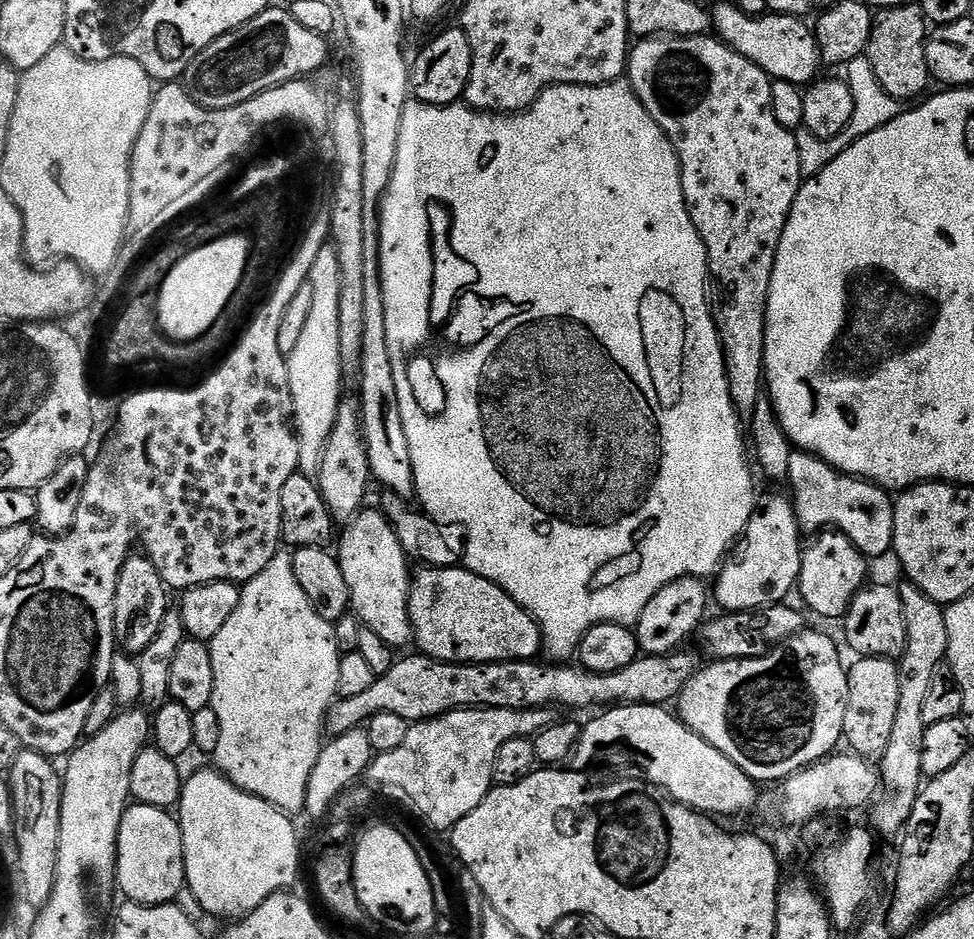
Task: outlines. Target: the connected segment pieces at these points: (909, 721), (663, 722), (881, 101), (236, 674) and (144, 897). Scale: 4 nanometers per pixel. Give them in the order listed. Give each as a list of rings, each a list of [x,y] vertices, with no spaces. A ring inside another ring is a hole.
[[[904,582],[898,591],[902,598],[902,618],[906,618],[906,650],[899,658],[898,711],[886,754],[878,762],[882,795],[871,805],[871,827],[884,836],[899,837],[903,833],[914,802],[920,796],[922,781],[922,710],[926,707],[926,697],[930,695],[930,685],[934,682],[934,670],[948,658],[948,635],[944,608],[931,600],[918,586]]]
[[[622,704],[593,715],[596,717],[581,727],[576,748],[570,757],[571,771],[587,773],[588,768],[609,768],[616,772],[612,774],[625,780],[645,780],[647,784],[658,786],[668,793],[679,804],[712,818],[750,811],[756,804],[757,781],[749,778],[733,760],[726,758],[722,750],[710,746],[706,738],[694,734],[694,730],[687,728],[675,711],[668,710],[658,704]]]
[[[868,59],[855,60],[850,65],[850,72],[852,72],[850,83],[854,94],[854,118],[850,118],[850,126],[846,126],[846,130],[842,134],[838,134],[838,138],[826,138],[825,140],[806,130],[796,132],[801,177],[817,176],[822,169],[830,166],[830,162],[834,162],[834,158],[838,158],[838,154],[842,154],[842,150],[846,150],[854,142],[858,142],[858,138],[866,138],[866,134],[886,126],[886,122],[898,118],[901,114],[901,101],[890,98],[890,94],[886,94],[886,90],[882,90],[878,78],[874,74],[874,66],[870,66]]]
[[[291,551],[276,552],[270,558],[270,566],[241,587],[238,610],[214,634],[210,647],[214,662],[211,708],[218,714],[218,722],[222,722],[222,738],[214,754],[215,767],[234,786],[270,802],[281,812],[303,813],[306,782],[310,782],[310,770],[314,770],[314,762],[318,762],[320,749],[326,743],[328,711],[338,699],[338,662],[342,653],[333,621],[322,618],[310,598],[306,598],[306,590],[298,586]],[[291,780],[292,792],[284,792]]]
[[[129,803],[122,814],[122,826],[118,830],[115,883],[118,888],[120,884],[121,890],[124,891],[123,899],[134,904],[171,904],[180,891],[185,891],[182,830],[179,819],[169,809]]]

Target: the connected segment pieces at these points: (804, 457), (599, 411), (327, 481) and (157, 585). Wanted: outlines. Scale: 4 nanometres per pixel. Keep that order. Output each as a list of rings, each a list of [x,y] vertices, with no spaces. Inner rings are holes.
[[[799,450],[790,454],[787,483],[792,484],[790,495],[792,505],[796,508],[796,521],[805,533],[816,534],[821,530],[841,532],[869,558],[892,552],[894,500],[885,489],[869,480],[839,472],[836,468],[831,468],[825,460],[819,460],[817,456]]]
[[[623,79],[612,84],[557,84],[541,94],[530,108],[522,112],[501,114],[499,112],[477,112],[467,103],[457,102],[444,107],[424,104],[415,98],[409,99],[402,114],[402,130],[398,134],[398,154],[394,162],[392,177],[388,183],[378,209],[380,221],[380,281],[386,302],[386,342],[390,342],[390,358],[394,362],[394,386],[398,386],[398,406],[402,406],[402,426],[406,426],[406,442],[410,442],[410,458],[416,462],[416,496],[424,496],[423,511],[437,522],[457,520],[468,535],[468,545],[462,548],[463,567],[474,574],[498,585],[510,594],[518,606],[522,606],[536,619],[540,628],[542,652],[549,661],[568,662],[577,655],[580,640],[596,624],[614,622],[636,626],[640,623],[642,610],[648,608],[650,598],[670,582],[683,576],[712,578],[719,573],[726,557],[744,535],[746,526],[758,503],[758,491],[752,481],[750,456],[744,453],[746,432],[734,402],[730,398],[730,382],[726,378],[726,362],[720,335],[712,317],[710,307],[710,281],[708,278],[708,255],[706,246],[686,210],[682,194],[680,163],[671,142],[666,138],[662,126],[650,118],[646,106],[634,94],[632,85]]]
[[[341,399],[334,430],[330,434],[322,454],[318,483],[322,498],[337,521],[352,520],[356,517],[356,513],[365,507],[364,495],[368,492],[368,484],[370,485],[368,447],[364,444],[360,405],[355,399]]]
[[[133,554],[126,558],[118,574],[118,590],[114,594],[114,630],[121,653],[139,657],[140,652],[146,650],[154,638],[158,638],[158,630],[162,630],[162,618],[166,618],[170,611],[168,595],[170,589],[148,555]]]

